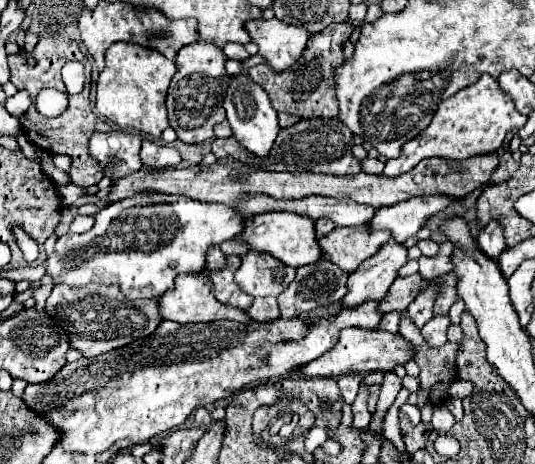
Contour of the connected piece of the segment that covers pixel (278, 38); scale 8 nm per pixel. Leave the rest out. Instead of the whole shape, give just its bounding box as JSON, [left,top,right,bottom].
[245,20,309,72]

